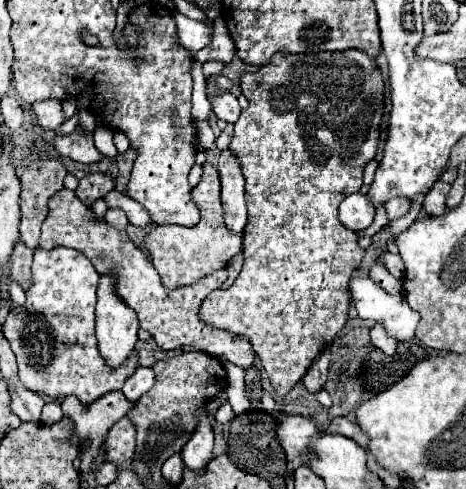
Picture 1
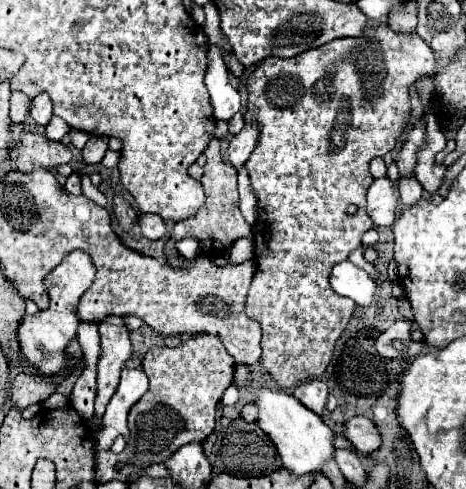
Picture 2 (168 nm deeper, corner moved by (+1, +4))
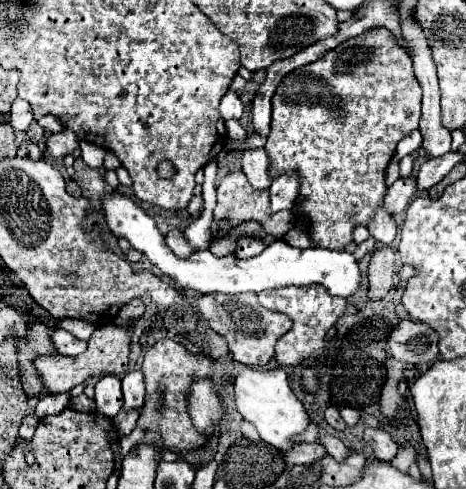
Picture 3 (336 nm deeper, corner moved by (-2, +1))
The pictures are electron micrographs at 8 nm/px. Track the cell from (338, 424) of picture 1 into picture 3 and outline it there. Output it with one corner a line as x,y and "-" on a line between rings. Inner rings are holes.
366,427
364,441
372,447
376,459
380,459
380,461
394,459
396,451
398,451
398,445
392,441
388,431
384,431
382,427

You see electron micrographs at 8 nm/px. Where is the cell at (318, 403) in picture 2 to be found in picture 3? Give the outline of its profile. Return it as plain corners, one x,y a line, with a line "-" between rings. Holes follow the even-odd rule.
326,407
326,411
324,411
324,419
326,419
326,423
328,425
332,425
334,429
344,429
346,427
346,423
342,421
342,417
340,417
340,413
338,413
338,409
336,407

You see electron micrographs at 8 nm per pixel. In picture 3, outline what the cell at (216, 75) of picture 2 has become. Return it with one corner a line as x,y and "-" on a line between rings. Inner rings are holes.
230,89
222,101
220,101
220,115
224,121
228,119
240,119
242,117
242,111
244,111
244,105
240,101
240,97

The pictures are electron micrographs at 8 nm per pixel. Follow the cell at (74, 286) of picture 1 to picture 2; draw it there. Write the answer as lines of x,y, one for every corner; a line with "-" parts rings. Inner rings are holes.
75,250
63,258
63,262
45,278
47,294
51,296
51,306
41,310
37,316
25,316
23,324
19,326
19,344
23,356
37,368
43,376
55,376
65,366
65,346
77,334
79,318
75,316
75,302
83,296
83,292
95,280
95,266
91,258
83,250

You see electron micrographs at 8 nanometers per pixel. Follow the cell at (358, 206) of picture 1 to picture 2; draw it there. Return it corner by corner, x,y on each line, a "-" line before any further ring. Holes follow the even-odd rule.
389,176
375,180
367,192
367,212
377,226
391,226
395,222
397,204
397,186
389,180

